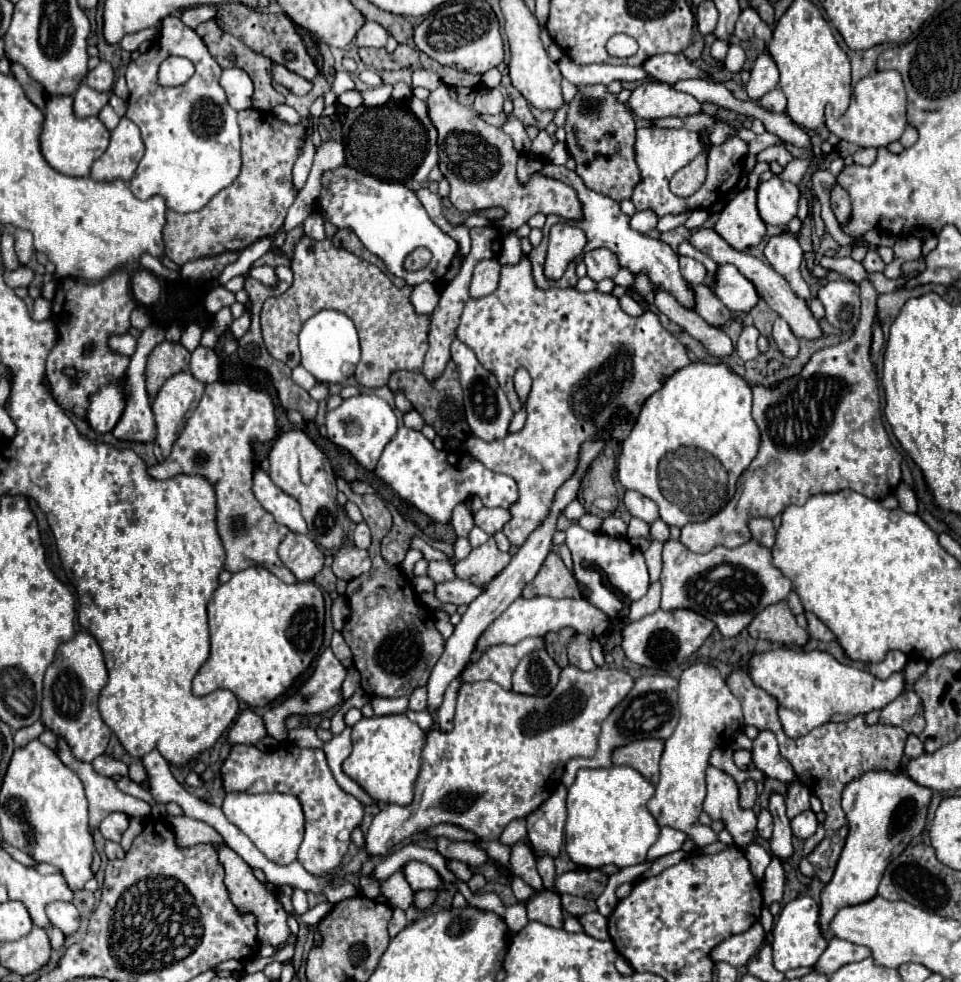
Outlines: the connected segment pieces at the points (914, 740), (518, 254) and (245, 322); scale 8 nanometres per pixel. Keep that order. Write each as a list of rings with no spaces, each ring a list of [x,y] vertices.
[[[910,734],[910,736],[908,736],[908,740],[906,740],[904,754],[906,754],[908,758],[916,758],[916,756],[920,756],[922,752],[924,752],[924,746],[922,746],[920,738],[918,738],[918,736],[914,736],[914,734]]]
[[[508,234],[504,238],[504,244],[502,244],[502,252],[500,252],[500,264],[518,264],[522,260],[522,248],[520,248],[520,238],[516,234]]]
[[[246,310],[246,312],[244,312],[240,318],[236,318],[236,320],[232,322],[230,330],[232,330],[234,338],[236,338],[236,340],[240,340],[240,338],[244,336],[244,332],[248,330],[248,326],[250,326],[250,312]]]

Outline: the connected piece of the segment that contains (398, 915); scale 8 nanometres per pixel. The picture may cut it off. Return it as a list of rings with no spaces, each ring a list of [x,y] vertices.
[[[394,910],[394,916],[392,916],[392,920],[390,920],[390,926],[388,926],[388,932],[390,932],[390,936],[394,938],[400,930],[404,930],[408,926],[408,922],[406,922],[406,916],[404,916],[404,910]]]

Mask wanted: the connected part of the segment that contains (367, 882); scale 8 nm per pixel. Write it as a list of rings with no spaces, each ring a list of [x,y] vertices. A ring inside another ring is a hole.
[[[364,876],[360,880],[360,888],[362,888],[362,894],[366,898],[378,898],[380,896],[380,884],[374,882],[374,878],[370,878],[370,876]]]

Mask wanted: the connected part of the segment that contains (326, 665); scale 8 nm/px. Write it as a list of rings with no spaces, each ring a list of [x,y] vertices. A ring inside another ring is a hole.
[[[324,650],[324,654],[318,658],[318,664],[316,664],[316,670],[312,672],[312,676],[280,706],[276,708],[270,708],[266,714],[264,714],[264,726],[266,726],[266,732],[270,738],[282,742],[282,722],[290,716],[290,714],[320,714],[320,712],[326,712],[330,710],[332,706],[336,704],[342,704],[342,694],[340,694],[340,688],[342,688],[342,682],[344,682],[344,676],[346,676],[346,668],[338,662],[338,658],[332,654],[332,650]]]

